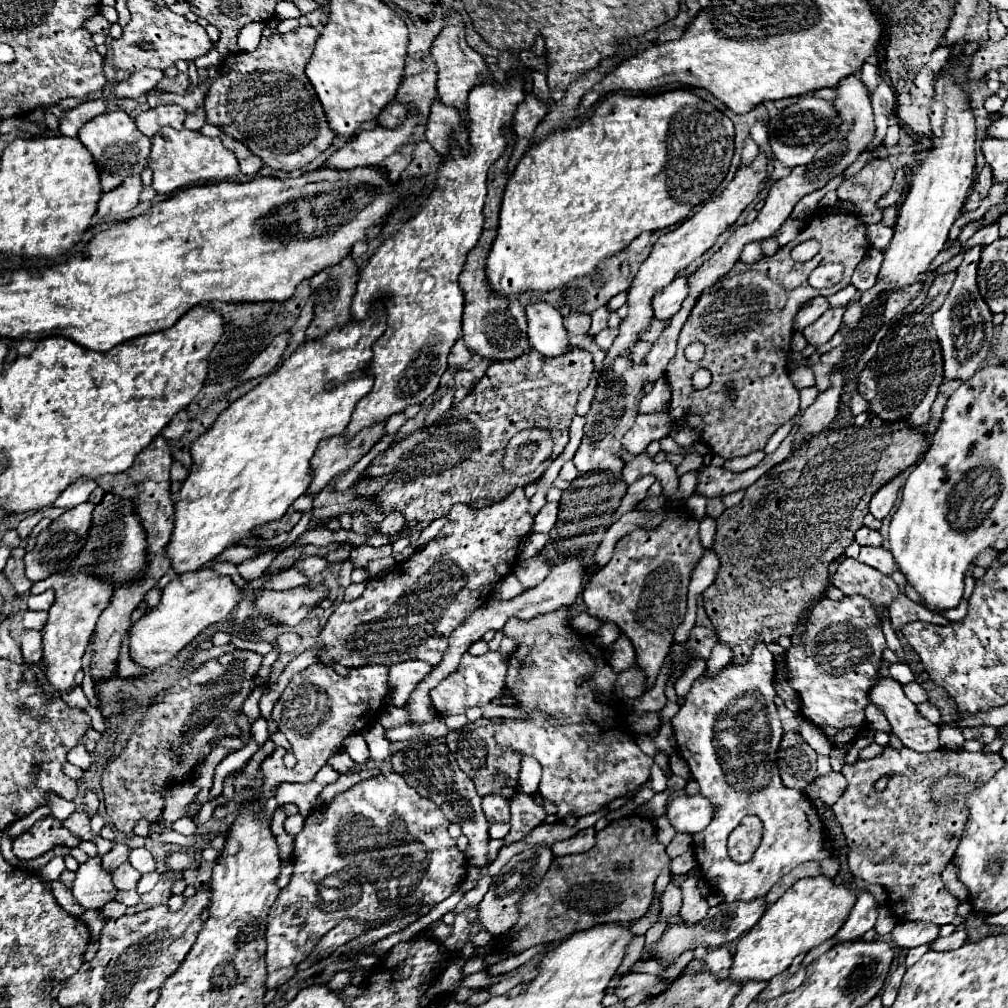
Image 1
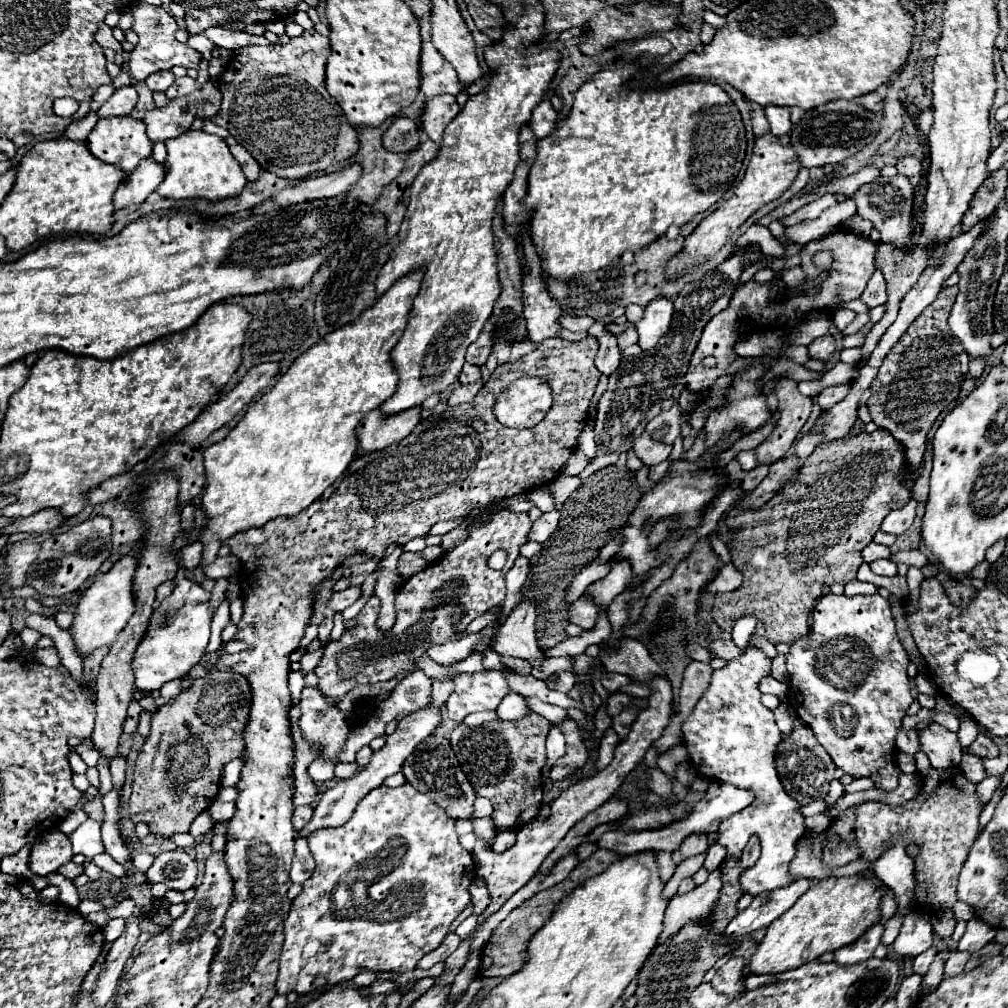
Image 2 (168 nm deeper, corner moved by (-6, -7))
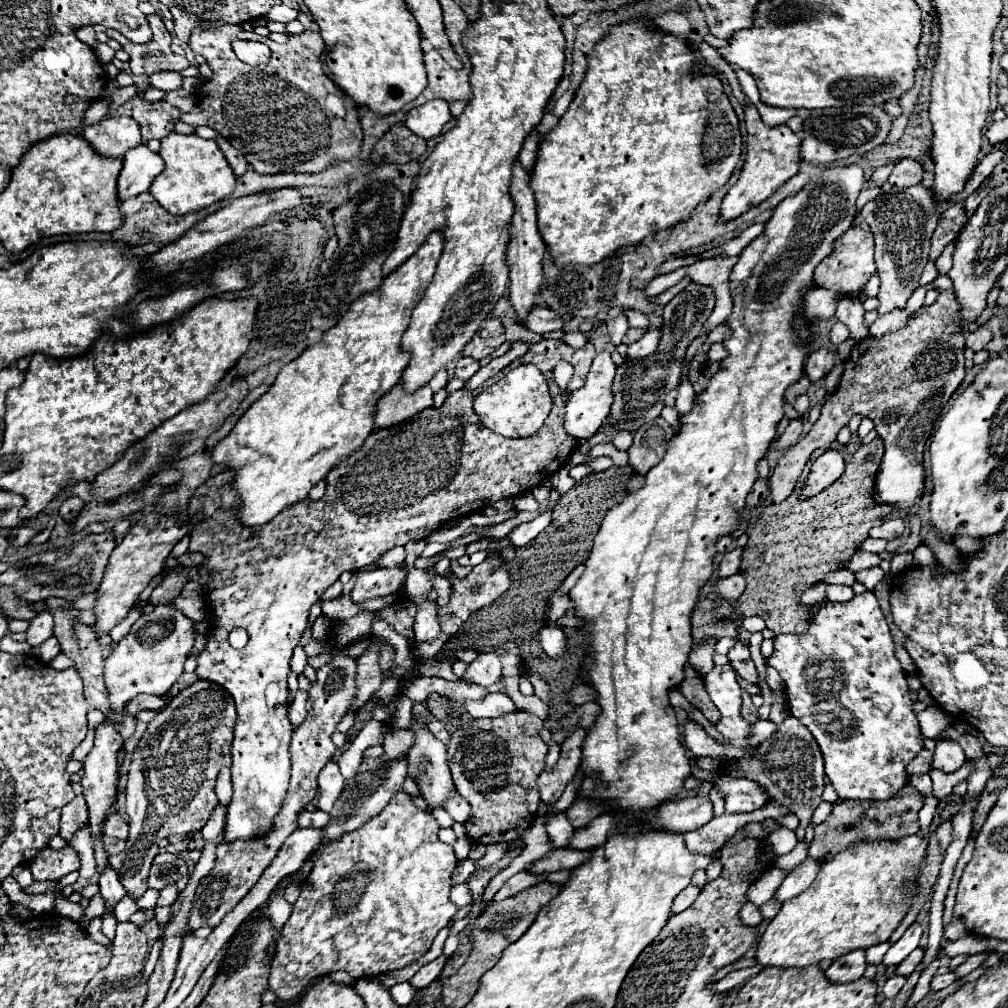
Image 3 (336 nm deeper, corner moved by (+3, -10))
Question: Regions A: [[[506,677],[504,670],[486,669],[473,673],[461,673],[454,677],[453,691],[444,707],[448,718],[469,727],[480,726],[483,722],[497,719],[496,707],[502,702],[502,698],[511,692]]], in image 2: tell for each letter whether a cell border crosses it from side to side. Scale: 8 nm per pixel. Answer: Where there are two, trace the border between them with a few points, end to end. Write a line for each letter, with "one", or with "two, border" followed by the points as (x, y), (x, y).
A: two, border (494, 710), (471, 712), (463, 722)

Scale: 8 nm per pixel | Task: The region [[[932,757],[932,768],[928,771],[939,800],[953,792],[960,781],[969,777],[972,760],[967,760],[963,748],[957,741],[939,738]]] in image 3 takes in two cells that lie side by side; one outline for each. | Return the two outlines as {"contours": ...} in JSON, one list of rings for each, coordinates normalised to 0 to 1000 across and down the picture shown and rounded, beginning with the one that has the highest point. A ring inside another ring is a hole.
{"contours":[[[[932,732],[925,751],[925,762],[935,767],[946,767],[958,757],[959,750],[949,735]]],[[[964,754],[958,755],[953,762],[943,768],[935,767],[932,763],[924,762],[921,767],[926,777],[927,790],[933,794],[942,789],[942,787],[945,786],[945,782],[949,780],[952,775],[956,775],[961,771],[961,766],[964,762]]]]}

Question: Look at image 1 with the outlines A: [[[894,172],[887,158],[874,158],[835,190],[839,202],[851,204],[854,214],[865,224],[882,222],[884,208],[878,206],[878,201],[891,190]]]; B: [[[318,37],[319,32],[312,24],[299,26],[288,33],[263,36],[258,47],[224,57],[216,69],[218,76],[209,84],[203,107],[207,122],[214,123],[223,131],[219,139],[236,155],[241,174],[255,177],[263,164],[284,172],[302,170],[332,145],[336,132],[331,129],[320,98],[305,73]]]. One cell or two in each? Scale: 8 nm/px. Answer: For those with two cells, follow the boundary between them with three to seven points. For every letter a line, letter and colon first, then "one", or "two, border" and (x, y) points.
A: one
B: two, border (223, 131), (225, 134), (243, 143), (263, 163)

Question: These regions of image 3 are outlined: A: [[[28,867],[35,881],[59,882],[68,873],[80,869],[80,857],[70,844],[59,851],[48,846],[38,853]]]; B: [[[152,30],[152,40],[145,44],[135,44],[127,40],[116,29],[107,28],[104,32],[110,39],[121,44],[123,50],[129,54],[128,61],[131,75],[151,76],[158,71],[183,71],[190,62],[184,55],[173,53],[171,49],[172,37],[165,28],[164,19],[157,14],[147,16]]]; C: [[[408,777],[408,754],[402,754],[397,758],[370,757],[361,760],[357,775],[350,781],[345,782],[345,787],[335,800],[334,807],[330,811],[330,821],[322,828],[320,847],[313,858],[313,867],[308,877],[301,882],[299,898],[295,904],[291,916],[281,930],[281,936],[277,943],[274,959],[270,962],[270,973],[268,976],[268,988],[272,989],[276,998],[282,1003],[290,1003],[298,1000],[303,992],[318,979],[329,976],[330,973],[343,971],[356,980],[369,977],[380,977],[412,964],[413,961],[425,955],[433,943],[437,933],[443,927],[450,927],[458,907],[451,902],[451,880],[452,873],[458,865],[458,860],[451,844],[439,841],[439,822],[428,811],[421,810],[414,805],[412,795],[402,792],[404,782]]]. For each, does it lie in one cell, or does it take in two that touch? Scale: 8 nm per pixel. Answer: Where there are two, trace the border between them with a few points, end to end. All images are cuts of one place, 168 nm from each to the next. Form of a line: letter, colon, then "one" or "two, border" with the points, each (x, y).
A: one
B: one
C: two, border (401, 792), (397, 792), (381, 810), (358, 828), (320, 847)

